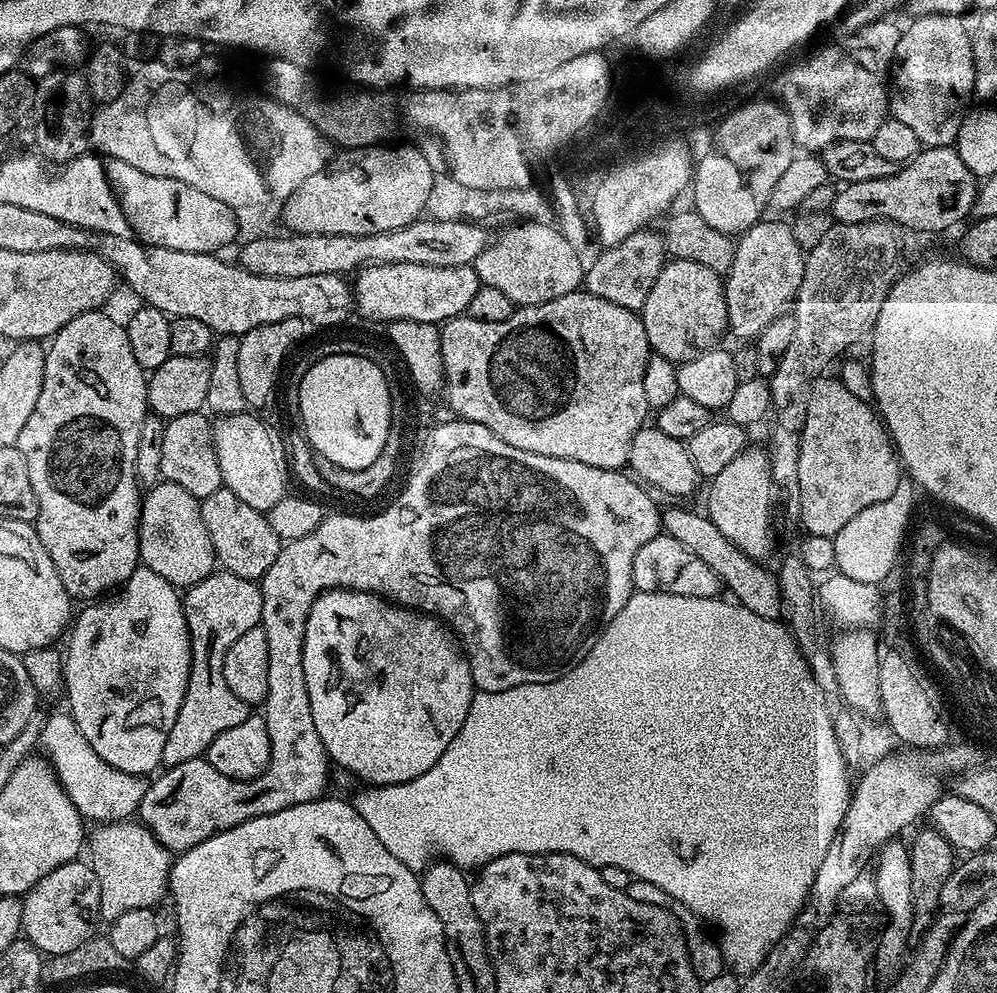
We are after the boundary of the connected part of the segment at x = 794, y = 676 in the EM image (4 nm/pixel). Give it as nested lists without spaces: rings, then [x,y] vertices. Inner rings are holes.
[[[636,592],[606,625],[596,645],[562,678],[549,684],[527,684],[501,692],[477,691],[470,702],[466,722],[462,730],[458,730],[454,742],[450,742],[446,754],[442,754],[426,774],[418,774],[418,778],[410,782],[365,787],[365,792],[354,797],[358,814],[362,814],[370,830],[378,834],[378,842],[382,842],[402,866],[417,874],[423,873],[437,857],[465,870],[479,870],[494,858],[511,852],[531,856],[561,852],[598,869],[619,866],[637,880],[654,882],[658,890],[666,890],[669,901],[676,903],[677,900],[698,919],[705,920],[716,931],[715,944],[733,973],[755,971],[808,902],[818,866],[822,866],[822,858],[826,858],[826,850],[830,850],[830,842],[839,832],[848,809],[850,764],[844,758],[842,741],[834,734],[828,699],[814,680],[787,623],[758,618],[754,610],[746,610],[731,599],[724,599]]]

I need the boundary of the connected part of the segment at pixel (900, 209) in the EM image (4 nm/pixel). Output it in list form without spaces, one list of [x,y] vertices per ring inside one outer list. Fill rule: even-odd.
[[[925,147],[912,161],[886,178],[843,185],[837,191],[830,215],[837,224],[893,220],[905,230],[944,232],[955,224],[963,225],[972,216],[977,189],[978,178],[962,162],[955,147]]]

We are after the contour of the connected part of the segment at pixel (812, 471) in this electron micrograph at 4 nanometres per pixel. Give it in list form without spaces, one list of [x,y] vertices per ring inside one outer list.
[[[825,374],[819,380],[813,382],[813,389],[810,390],[809,406],[806,409],[806,422],[802,426],[802,454],[798,454],[798,486],[800,487],[800,514],[799,523],[804,523],[804,532],[809,536],[830,536],[834,537],[852,518],[857,517],[868,506],[874,506],[891,498],[898,487],[902,475],[900,457],[896,454],[896,448],[888,436],[888,430],[880,419],[875,407],[872,404],[862,402],[862,398],[854,398],[846,386],[838,378],[831,380],[831,375]]]

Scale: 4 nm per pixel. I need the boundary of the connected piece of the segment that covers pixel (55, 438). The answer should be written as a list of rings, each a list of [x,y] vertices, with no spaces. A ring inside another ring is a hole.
[[[104,310],[84,312],[78,318],[74,318],[70,321],[66,326],[62,326],[62,330],[56,333],[54,346],[51,346],[52,352],[51,354],[45,355],[46,366],[44,367],[44,377],[42,378],[42,394],[38,394],[38,403],[34,406],[34,414],[30,414],[30,418],[26,418],[26,426],[22,426],[22,434],[18,434],[18,438],[14,445],[14,447],[22,454],[22,458],[26,460],[26,471],[30,474],[30,486],[34,488],[34,498],[38,500],[38,514],[34,521],[36,533],[42,542],[42,546],[46,550],[46,554],[50,554],[50,562],[54,562],[54,570],[58,570],[58,578],[62,578],[62,586],[67,590],[69,597],[72,598],[77,598],[76,596],[92,596],[88,598],[99,597],[101,594],[107,593],[109,590],[123,585],[125,580],[129,580],[130,577],[136,573],[137,567],[140,564],[140,502],[142,499],[142,492],[138,487],[135,476],[135,459],[137,457],[139,430],[143,424],[145,416],[149,415],[150,412],[148,407],[148,376],[146,375],[146,370],[142,366],[138,366],[138,362],[134,358],[134,350],[130,350],[130,338],[128,337],[127,327],[125,327],[121,321],[119,324],[118,321],[111,320],[106,313],[107,311]]]

